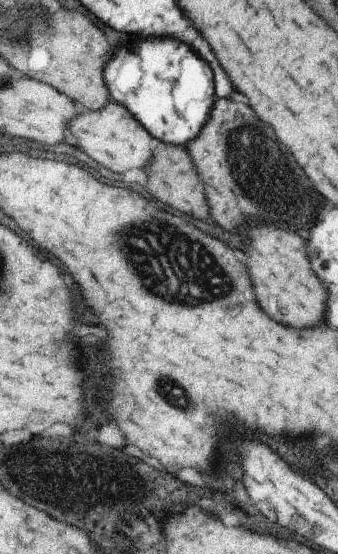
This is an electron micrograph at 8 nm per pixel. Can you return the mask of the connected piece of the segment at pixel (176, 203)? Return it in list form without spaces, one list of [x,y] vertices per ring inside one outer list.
[[[160,140],[155,141],[151,161],[147,167],[143,167],[143,171],[151,197],[155,197],[163,205],[167,205],[167,207],[171,207],[183,215],[189,215],[193,219],[199,219],[199,221],[207,219],[209,211],[207,211],[205,195],[203,195],[203,185],[197,179],[197,173],[195,173],[195,168],[185,146],[169,145],[169,143],[163,143]]]

